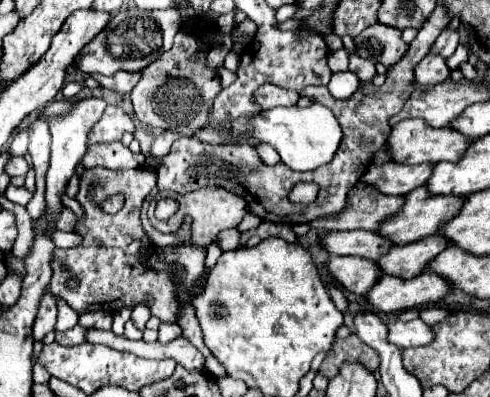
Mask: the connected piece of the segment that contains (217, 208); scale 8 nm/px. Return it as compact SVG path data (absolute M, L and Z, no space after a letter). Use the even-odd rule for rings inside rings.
M205 187L189 193L189 215L193 221L187 245L209 247L219 231L237 227L245 213L245 201L227 189Z

